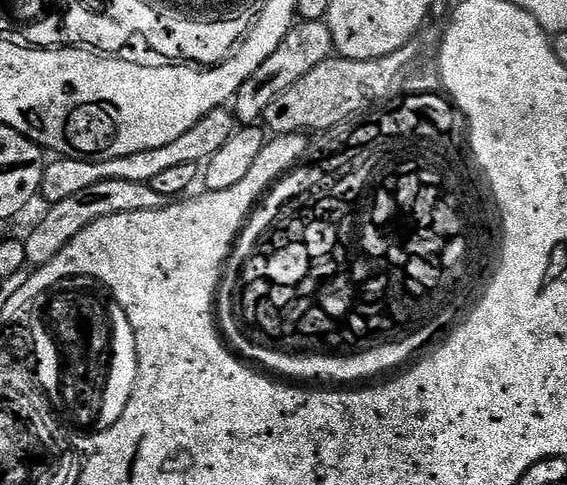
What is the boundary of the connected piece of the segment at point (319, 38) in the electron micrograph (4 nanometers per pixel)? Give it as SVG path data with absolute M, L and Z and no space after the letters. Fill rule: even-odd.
M325 21L297 23L289 30L282 44L275 50L273 56L266 60L250 80L239 89L234 99L234 114L241 125L253 125L262 117L264 110L273 102L274 97L290 88L302 76L306 76L312 68L316 68L335 51L333 34Z

